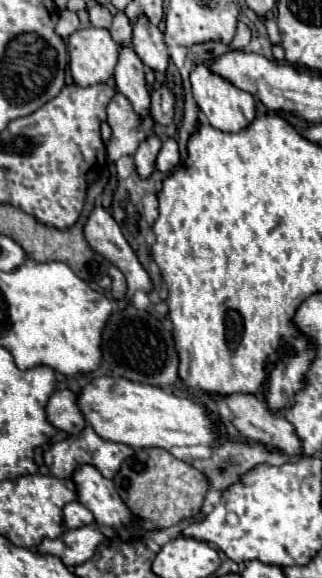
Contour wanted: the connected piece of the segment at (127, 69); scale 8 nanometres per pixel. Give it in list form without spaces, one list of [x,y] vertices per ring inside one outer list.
[[[119,44],[115,82],[117,82],[117,90],[127,96],[127,100],[133,104],[137,114],[141,116],[149,114],[149,90],[145,84],[143,62],[139,60],[139,56],[131,46]]]

